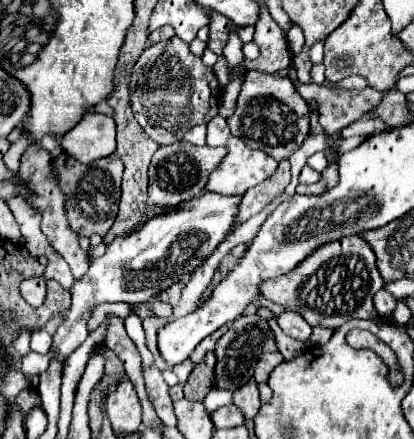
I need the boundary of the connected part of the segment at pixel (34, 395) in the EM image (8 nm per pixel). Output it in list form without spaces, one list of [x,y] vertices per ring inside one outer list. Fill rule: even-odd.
[[[27,387],[27,389],[23,389],[21,391],[21,401],[17,399],[17,405],[21,405],[21,415],[23,415],[23,419],[29,415],[27,411],[31,409],[31,407],[35,407],[35,405],[41,405],[41,397],[39,397],[39,391],[37,391],[37,387],[33,389],[33,387]]]

